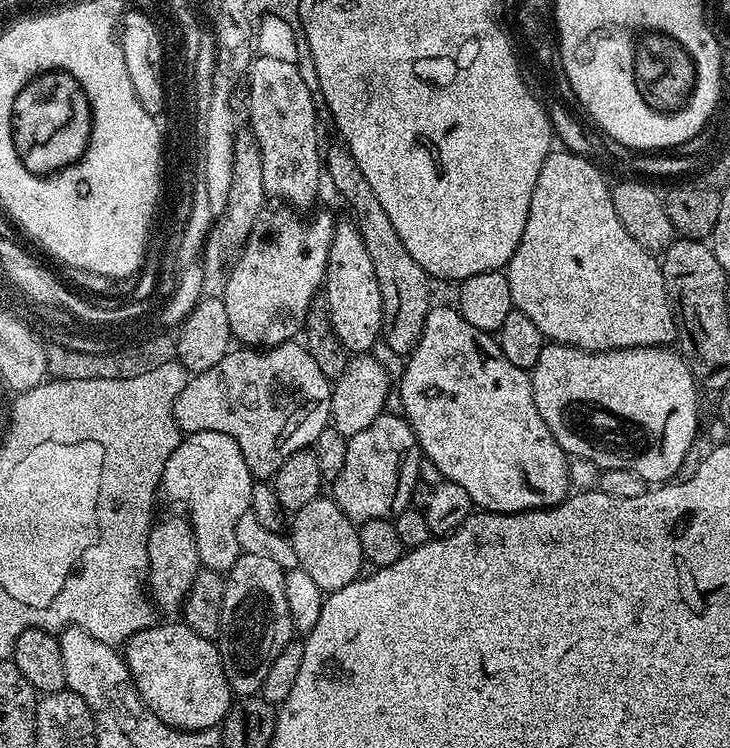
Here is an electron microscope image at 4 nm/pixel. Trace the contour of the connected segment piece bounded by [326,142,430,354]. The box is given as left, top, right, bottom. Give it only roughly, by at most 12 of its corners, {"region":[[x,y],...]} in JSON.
{"region":[[343,143],[326,180],[352,207],[382,294],[383,343],[411,353],[427,272],[410,258]]}

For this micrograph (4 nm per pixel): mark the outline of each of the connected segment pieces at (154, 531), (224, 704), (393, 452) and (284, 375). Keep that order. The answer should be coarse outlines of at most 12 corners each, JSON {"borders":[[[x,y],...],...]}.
{"borders":[[[187,515],[155,521],[147,587],[157,609],[179,613],[202,571]],[[153,623],[122,655],[171,728],[223,724],[234,693],[219,647]],[[404,416],[348,437],[331,499],[359,526],[409,507],[420,444]],[[300,342],[240,346],[189,378],[181,433],[230,434],[257,481],[329,427]]]}

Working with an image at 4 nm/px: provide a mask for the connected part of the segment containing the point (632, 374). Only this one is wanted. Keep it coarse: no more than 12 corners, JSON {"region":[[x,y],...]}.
{"region":[[548,342],[530,375],[569,457],[681,475],[698,381],[661,346]]}

